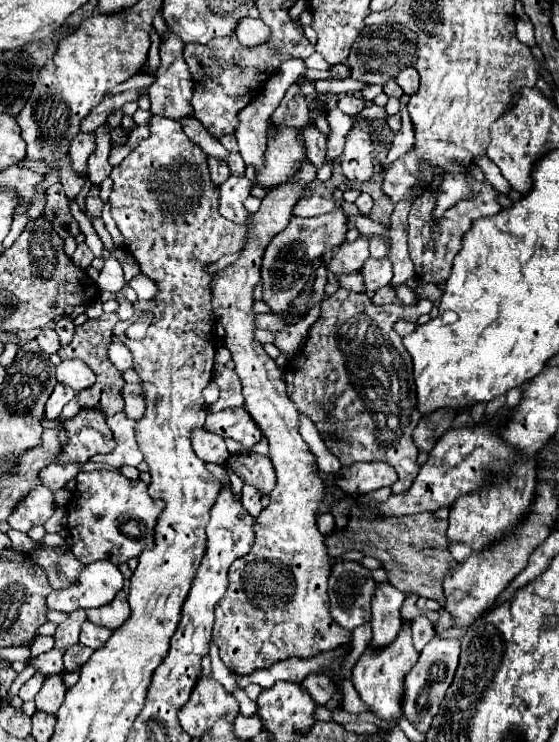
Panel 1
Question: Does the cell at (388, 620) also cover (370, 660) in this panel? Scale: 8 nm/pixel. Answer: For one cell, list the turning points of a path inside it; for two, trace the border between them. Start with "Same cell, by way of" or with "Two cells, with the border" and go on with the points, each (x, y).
Two cells, with the border (370, 643), (375, 648), (382, 648), (385, 647), (387, 644), (390, 644), (397, 637), (399, 630), (401, 630), (402, 621)

